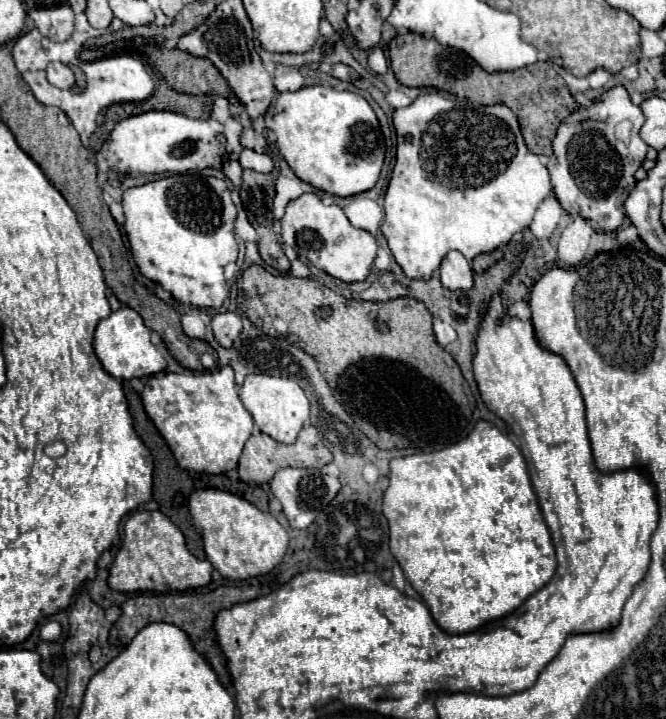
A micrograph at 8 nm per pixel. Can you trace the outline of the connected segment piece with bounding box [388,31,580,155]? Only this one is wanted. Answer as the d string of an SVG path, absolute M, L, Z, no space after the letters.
M412 31L396 35L388 43L388 51L394 75L402 85L434 87L476 101L480 105L508 105L518 117L528 149L536 155L552 155L552 139L556 135L556 127L562 123L562 119L566 119L574 109L580 107L570 95L564 79L554 71L550 61L532 63L516 71L488 73L464 51L444 47L436 39L426 39Z

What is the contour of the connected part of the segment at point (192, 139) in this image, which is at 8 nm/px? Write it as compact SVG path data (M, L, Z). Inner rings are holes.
M148 111L140 115L126 117L116 123L112 133L102 145L102 155L108 159L110 169L116 173L184 173L184 171L200 171L200 169L222 169L226 159L226 137L224 125L214 119L190 119L172 111Z

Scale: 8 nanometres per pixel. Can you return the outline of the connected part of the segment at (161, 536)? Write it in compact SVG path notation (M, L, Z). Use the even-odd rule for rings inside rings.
M136 511L124 525L124 541L110 565L108 585L114 591L186 591L210 583L212 565L204 559L196 559L184 543L180 529L160 511Z

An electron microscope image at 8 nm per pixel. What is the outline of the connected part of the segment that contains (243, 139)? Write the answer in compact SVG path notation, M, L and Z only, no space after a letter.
M244 129L242 135L240 135L240 143L242 147L252 147L252 149L262 149L264 151L264 145L266 141L254 133L254 129Z

